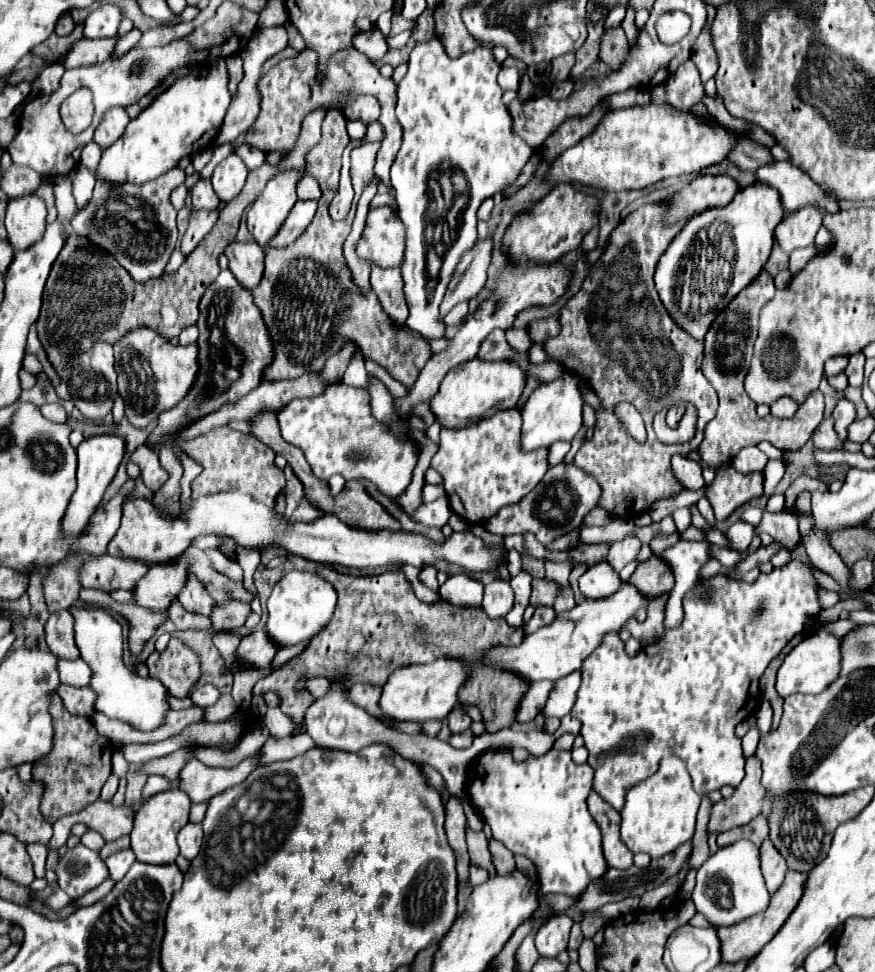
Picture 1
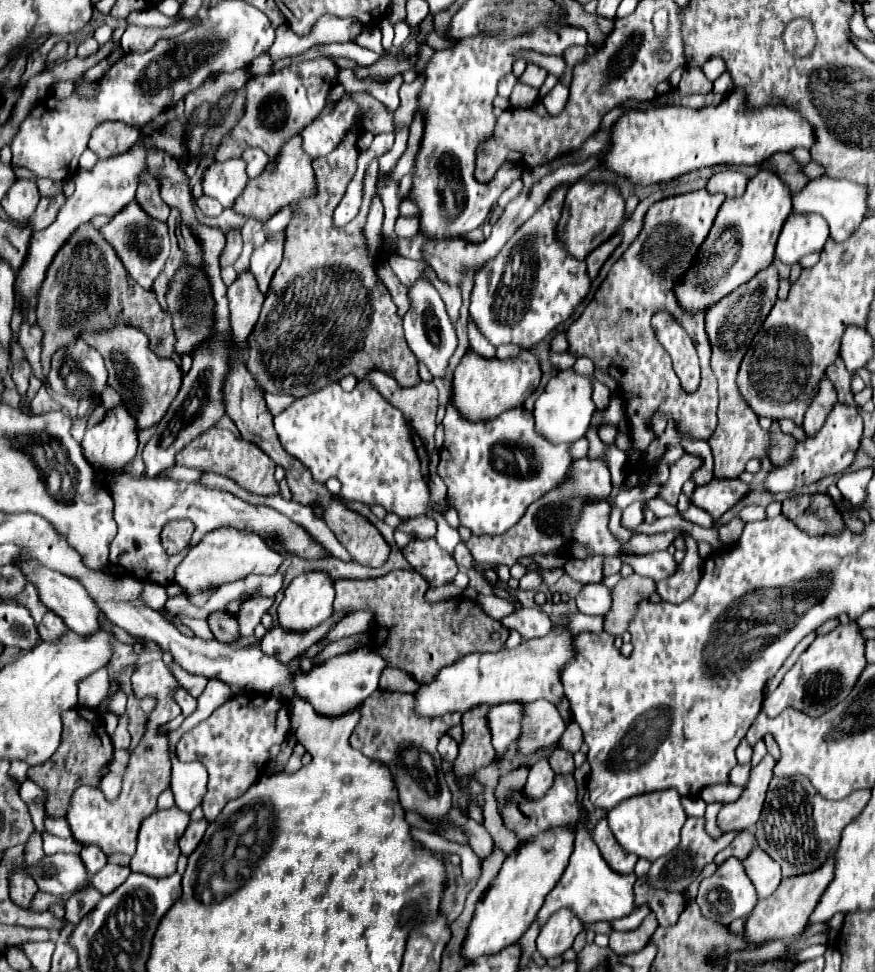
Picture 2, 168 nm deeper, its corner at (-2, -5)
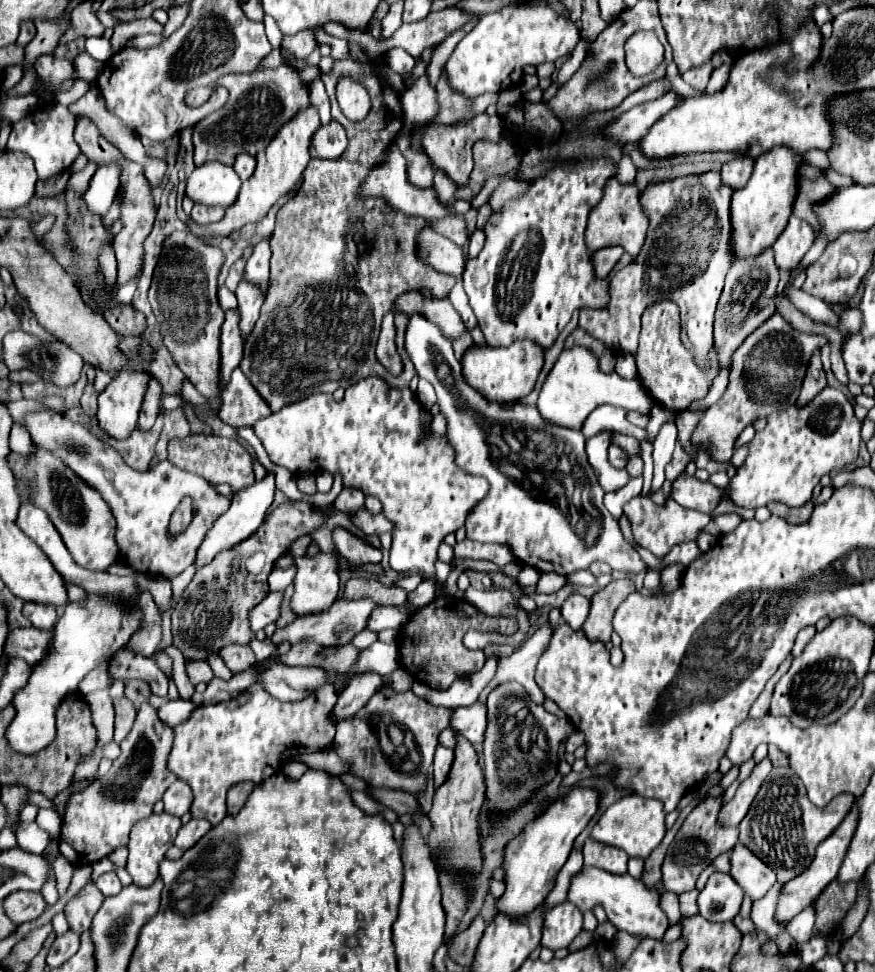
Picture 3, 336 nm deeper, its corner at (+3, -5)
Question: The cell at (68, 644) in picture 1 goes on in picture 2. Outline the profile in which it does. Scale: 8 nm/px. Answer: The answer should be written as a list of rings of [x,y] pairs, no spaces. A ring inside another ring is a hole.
[[[46,612],[42,622],[38,624],[38,632],[42,636],[42,640],[52,642],[56,638],[60,638],[66,632],[66,624],[62,622],[62,618],[58,618],[58,614],[54,612]]]

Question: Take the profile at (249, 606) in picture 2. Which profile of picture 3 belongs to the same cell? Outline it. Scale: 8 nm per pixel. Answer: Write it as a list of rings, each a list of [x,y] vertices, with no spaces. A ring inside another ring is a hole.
[[[269,592],[263,602],[259,602],[251,612],[249,612],[249,626],[253,632],[265,628],[267,624],[275,622],[279,616],[279,606],[283,600],[283,592]]]

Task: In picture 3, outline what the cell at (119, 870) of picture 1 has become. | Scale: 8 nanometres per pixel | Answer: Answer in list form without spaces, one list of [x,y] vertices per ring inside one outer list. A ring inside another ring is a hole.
[[[105,872],[97,878],[95,886],[103,892],[103,896],[109,896],[109,894],[117,894],[121,890],[121,882],[117,878],[115,872]]]

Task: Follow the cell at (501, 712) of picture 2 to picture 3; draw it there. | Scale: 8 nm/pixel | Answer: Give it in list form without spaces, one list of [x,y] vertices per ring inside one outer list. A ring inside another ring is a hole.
[[[475,702],[471,706],[461,706],[453,714],[451,728],[469,738],[477,750],[483,750],[485,730],[487,730],[487,706],[483,702]]]

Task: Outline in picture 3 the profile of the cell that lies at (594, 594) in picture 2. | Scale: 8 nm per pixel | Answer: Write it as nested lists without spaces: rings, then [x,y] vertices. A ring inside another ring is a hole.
[[[571,594],[561,606],[561,616],[563,616],[565,622],[569,622],[569,626],[573,630],[581,630],[581,626],[587,620],[589,608],[591,608],[591,600],[589,598],[585,598],[581,594]]]

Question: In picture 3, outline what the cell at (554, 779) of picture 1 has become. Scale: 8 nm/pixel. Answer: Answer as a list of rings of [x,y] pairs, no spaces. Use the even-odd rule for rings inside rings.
[[[583,866],[583,870],[579,870],[571,878],[567,900],[571,904],[575,904],[581,912],[593,910],[595,906],[603,906],[609,922],[617,930],[625,930],[629,934],[639,934],[643,938],[661,940],[661,936],[665,934],[665,930],[669,926],[665,912],[659,908],[659,894],[645,888],[641,880],[635,880],[629,874],[619,876],[619,874],[609,874],[595,866]]]

